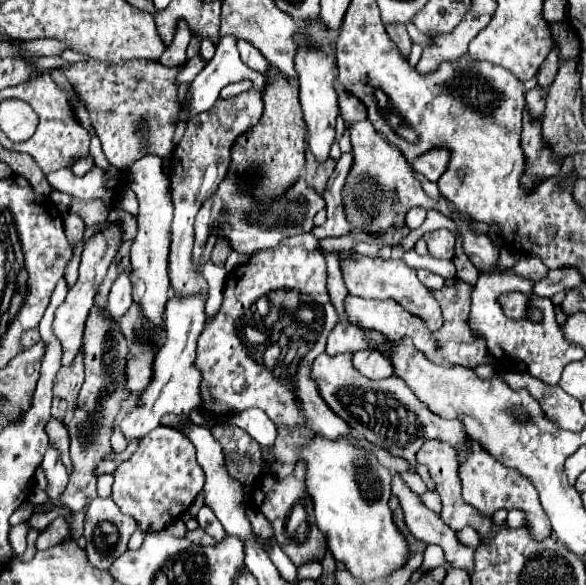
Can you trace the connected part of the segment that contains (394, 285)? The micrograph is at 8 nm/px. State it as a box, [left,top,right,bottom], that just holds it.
[341,257,441,329]

